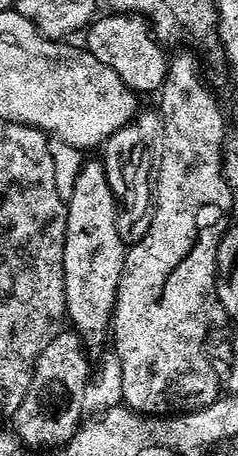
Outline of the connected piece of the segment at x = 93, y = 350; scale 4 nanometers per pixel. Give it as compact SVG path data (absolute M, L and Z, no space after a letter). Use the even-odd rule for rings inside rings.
M85 160L75 180L73 194L66 200L66 243L64 244L64 294L67 320L80 336L89 358L105 352L110 337L112 310L116 307L118 283L124 266L126 246L118 235L116 204L106 183L103 160Z

